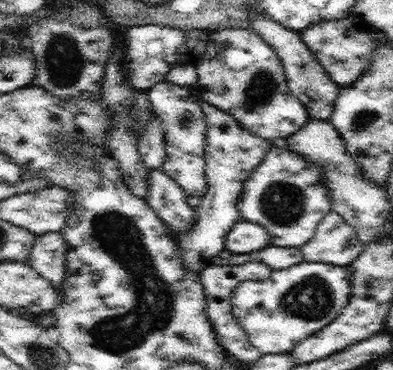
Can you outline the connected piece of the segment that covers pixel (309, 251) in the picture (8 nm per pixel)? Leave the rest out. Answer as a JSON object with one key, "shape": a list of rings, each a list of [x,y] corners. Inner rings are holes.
{"shape":[[[332,209],[314,240],[302,250],[307,261],[349,265],[358,259],[365,247],[354,227]]]}

